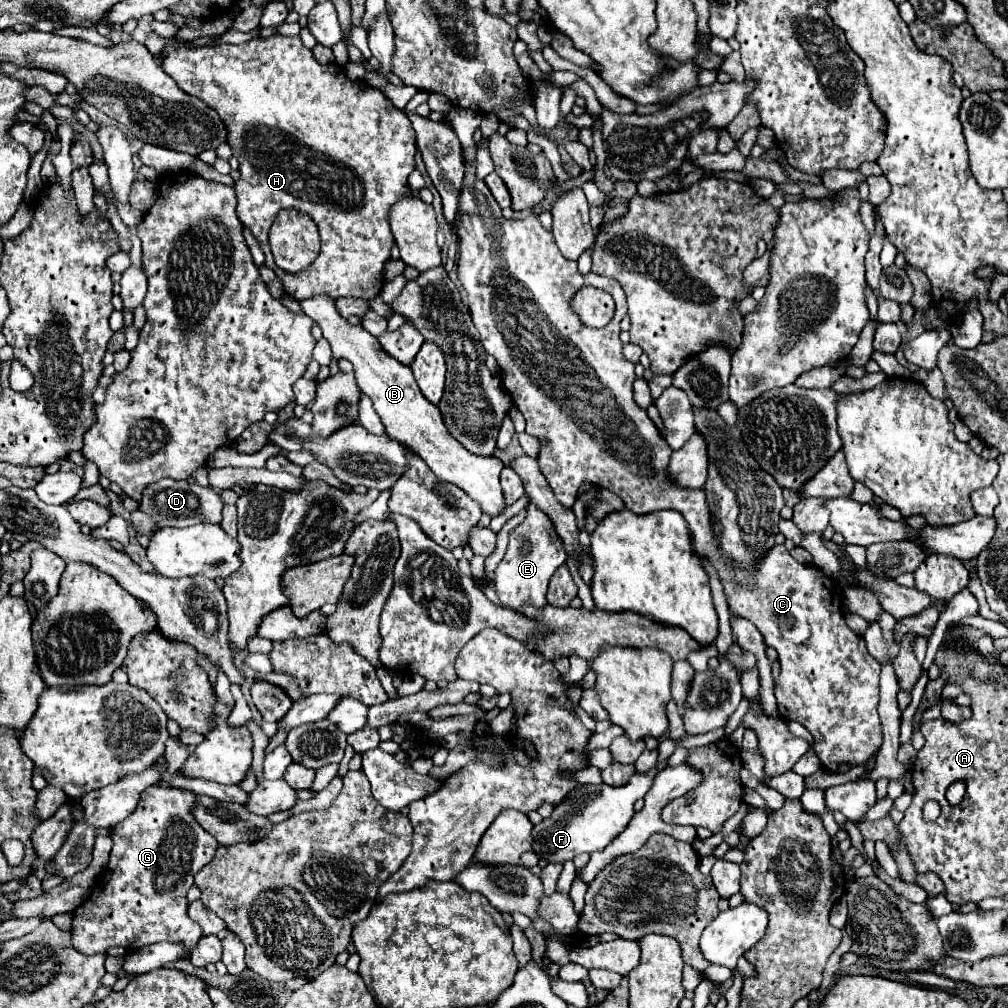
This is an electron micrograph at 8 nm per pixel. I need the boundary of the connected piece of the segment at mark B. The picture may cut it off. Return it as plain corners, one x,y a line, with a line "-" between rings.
315,296
315,298
307,298
307,300
299,300
299,306
301,306
303,314
313,318
321,326
323,338
331,346
331,358
333,360
345,358
353,364
357,386
371,398
381,422
385,426
385,432
391,438
405,442
411,450
415,450
425,460
425,464
431,468
431,472
435,476
439,476
443,482
451,482
451,484
459,486
461,490
465,490
473,500
477,500
481,504
481,510
485,514
499,516
505,508
503,490
499,484
499,474
503,470
503,462
495,456
477,456
477,454
471,454
469,450
465,450
445,428
439,408
421,394
421,390
411,374
411,368
397,362
395,358
391,358
381,348
379,340
373,338
361,324
351,326
337,312
333,298

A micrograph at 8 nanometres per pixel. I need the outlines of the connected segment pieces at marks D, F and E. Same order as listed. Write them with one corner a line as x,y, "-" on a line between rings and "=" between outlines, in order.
163,478
151,486
147,486
143,500
139,502
139,510
147,512
159,528
163,526
195,526
203,522
219,524
221,522
221,510
223,510
221,496
213,488
203,488
199,484
191,484
187,480
171,480
=
653,768
649,774
633,774
625,786
591,786
579,784
575,790
567,794
567,798
555,806
553,814
545,818
541,824
533,826
533,852
547,862
565,862
573,860
581,852
597,852
603,850
613,838
623,832
623,826
629,824
635,814
633,804
637,798
643,798
653,784
657,770
=
527,504
527,518
509,534
509,548
505,558
499,562
495,570
495,590
503,606
521,610
523,606
545,606
545,594
549,578
555,574
555,570
567,560
567,552
561,548
561,540
553,528
551,518
539,510
535,504

